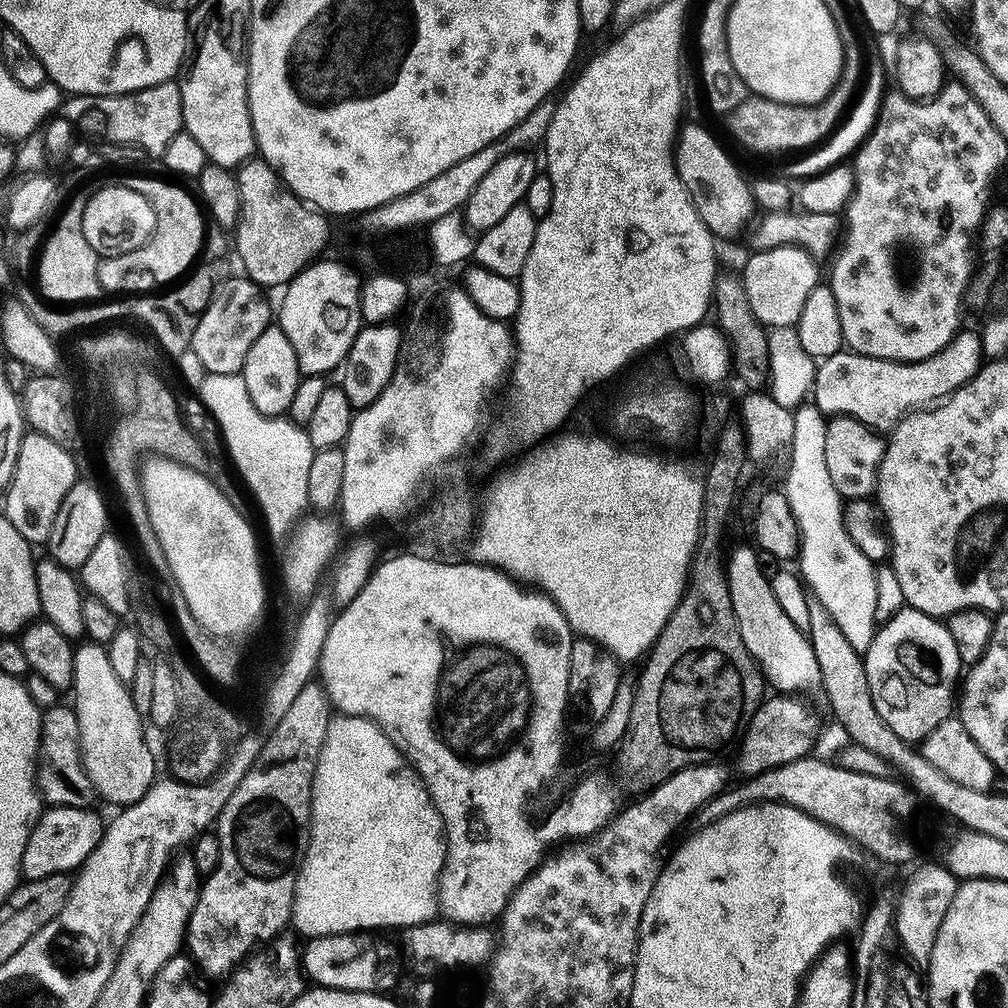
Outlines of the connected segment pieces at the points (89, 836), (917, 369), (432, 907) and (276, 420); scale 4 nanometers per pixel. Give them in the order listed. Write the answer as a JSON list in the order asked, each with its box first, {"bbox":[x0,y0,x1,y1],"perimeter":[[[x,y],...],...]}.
[{"bbox":[22,807,106,881],"perimeter":[[[49,807],[36,821],[30,834],[26,854],[22,858],[22,876],[25,881],[45,880],[51,876],[79,873],[84,864],[98,850],[104,837],[106,820],[92,808]]]},{"bbox":[814,330,983,434],"perimeter":[[[968,330],[961,331],[949,348],[940,351],[939,356],[923,360],[920,364],[879,360],[843,350],[819,365],[814,404],[828,418],[849,416],[873,432],[888,434],[905,416],[953,396],[973,380],[982,367],[983,350],[983,339]]]},{"bbox":[292,715,448,938],"perimeter":[[[341,715],[339,718],[333,719],[330,726],[330,734],[326,738],[326,746],[322,750],[322,758],[320,765],[316,771],[316,781],[314,782],[314,798],[312,799],[312,844],[308,847],[308,862],[300,871],[300,881],[298,882],[298,890],[296,891],[296,905],[294,906],[294,914],[292,915],[292,924],[294,928],[304,935],[304,938],[315,938],[317,936],[346,936],[349,934],[372,934],[377,930],[375,928],[401,928],[407,930],[416,928],[420,924],[431,924],[437,919],[440,912],[440,875],[444,870],[444,859],[448,856],[448,849],[446,847],[446,837],[444,834],[444,823],[438,814],[438,810],[432,804],[430,794],[424,789],[424,784],[417,776],[416,771],[410,766],[406,766],[404,756],[394,746],[394,742],[388,737],[382,729],[370,720],[363,720],[357,716]]]},{"bbox":[202,375,317,537],"perimeter":[[[205,375],[202,395],[228,443],[228,452],[241,478],[264,511],[269,530],[276,536],[287,537],[305,519],[310,508],[310,466],[314,466],[317,449],[312,447],[307,431],[291,419],[262,414],[250,402],[250,390],[246,390],[243,375]]]}]

